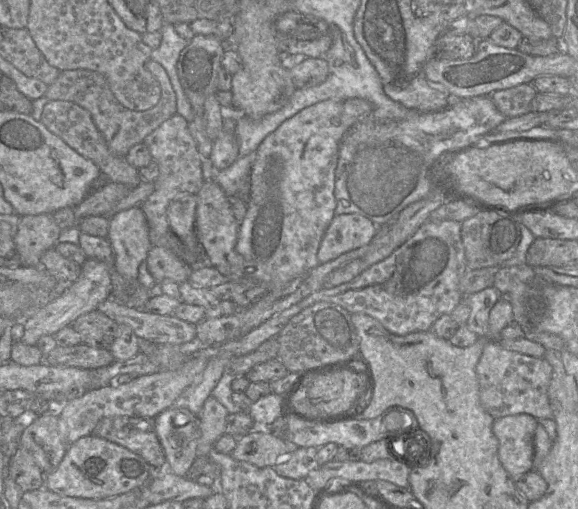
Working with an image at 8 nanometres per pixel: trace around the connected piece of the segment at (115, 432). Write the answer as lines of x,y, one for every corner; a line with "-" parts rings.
105,417
92,435
129,449
156,469
166,468
166,456
155,431
155,418

